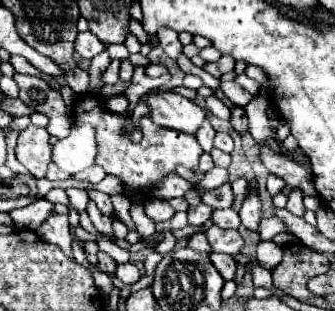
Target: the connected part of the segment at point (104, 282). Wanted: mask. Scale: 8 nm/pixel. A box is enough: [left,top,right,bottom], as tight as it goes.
[95,273,115,295]

